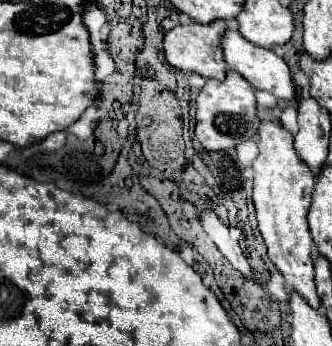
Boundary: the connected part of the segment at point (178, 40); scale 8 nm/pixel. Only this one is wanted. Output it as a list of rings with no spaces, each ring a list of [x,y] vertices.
[[[217,19],[209,25],[199,25],[199,23],[191,23],[191,25],[177,25],[171,31],[165,33],[165,59],[169,65],[173,65],[175,69],[181,69],[185,73],[199,73],[201,77],[213,77],[213,79],[223,79],[227,73],[227,65],[219,47],[219,37],[221,33],[227,29],[225,21]]]

